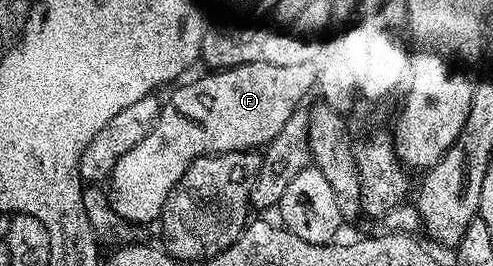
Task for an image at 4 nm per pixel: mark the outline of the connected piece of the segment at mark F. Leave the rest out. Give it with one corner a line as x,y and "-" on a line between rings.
257,62
254,64
243,64
237,68
222,68
219,70
209,71
209,76
204,76
201,80
196,80
193,84
181,83
181,88
173,87
169,94
168,100
166,99
161,103
160,113
158,114
158,122
154,122
154,130
150,130
150,134
146,134
146,138
142,138
142,142
138,142
138,146
134,146
134,150
130,150
126,154
122,154
122,158
118,158
118,162
112,170
110,177
110,185
107,189
107,199
110,201
110,208
113,213
121,221
128,221
132,224
140,224
143,226
150,225
153,222
159,221
160,211
162,206
166,202
166,198
174,190
174,186
180,181
180,174
192,163
193,160
197,160
199,156
211,156
213,154
219,154
221,152
246,152
249,150
263,149
267,144
273,140
278,134
278,130
282,130
282,126
286,126
286,122
290,122
290,118
301,107
300,103
308,96
308,91
313,91
314,85
317,83
317,73
311,67
298,67
298,68
275,68
269,64
263,62

